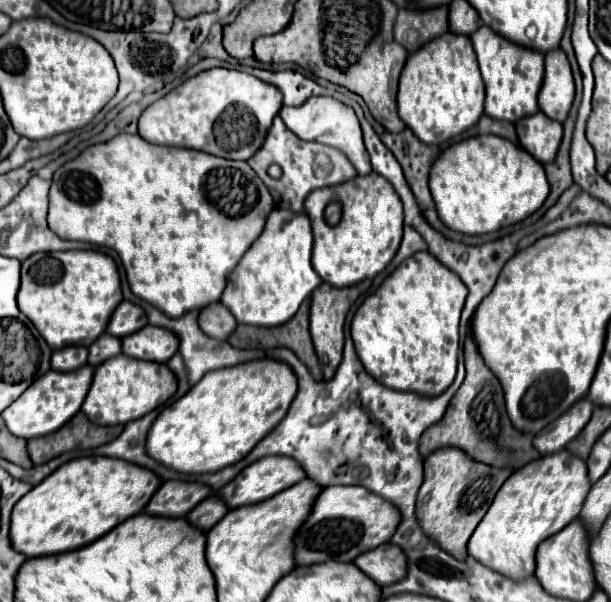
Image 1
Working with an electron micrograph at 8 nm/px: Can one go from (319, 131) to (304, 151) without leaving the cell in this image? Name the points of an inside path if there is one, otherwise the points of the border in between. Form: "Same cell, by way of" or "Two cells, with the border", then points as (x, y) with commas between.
Two cells, with the border (288, 128), (300, 140), (327, 144), (344, 152), (348, 160), (354, 165), (357, 175)

